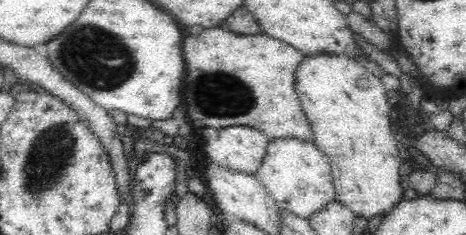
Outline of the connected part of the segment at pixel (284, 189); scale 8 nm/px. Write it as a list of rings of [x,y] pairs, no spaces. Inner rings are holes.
[[[294,137],[269,140],[255,178],[268,190],[280,210],[308,219],[336,197],[330,160],[314,142]]]

